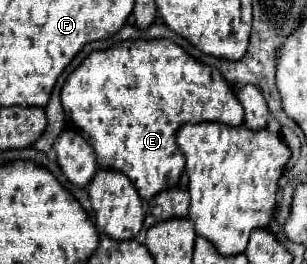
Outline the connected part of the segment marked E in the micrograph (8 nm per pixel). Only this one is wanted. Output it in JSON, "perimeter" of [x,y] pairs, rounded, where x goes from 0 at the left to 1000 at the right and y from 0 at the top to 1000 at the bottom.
{"perimeter":[[[534,144],[397,159],[384,182],[300,197],[208,311],[195,379],[221,455],[306,561],[319,629],[397,644],[476,758],[567,712],[599,644],[573,553],[580,477],[619,447],[749,477],[795,455],[795,409],[723,280]]]}

